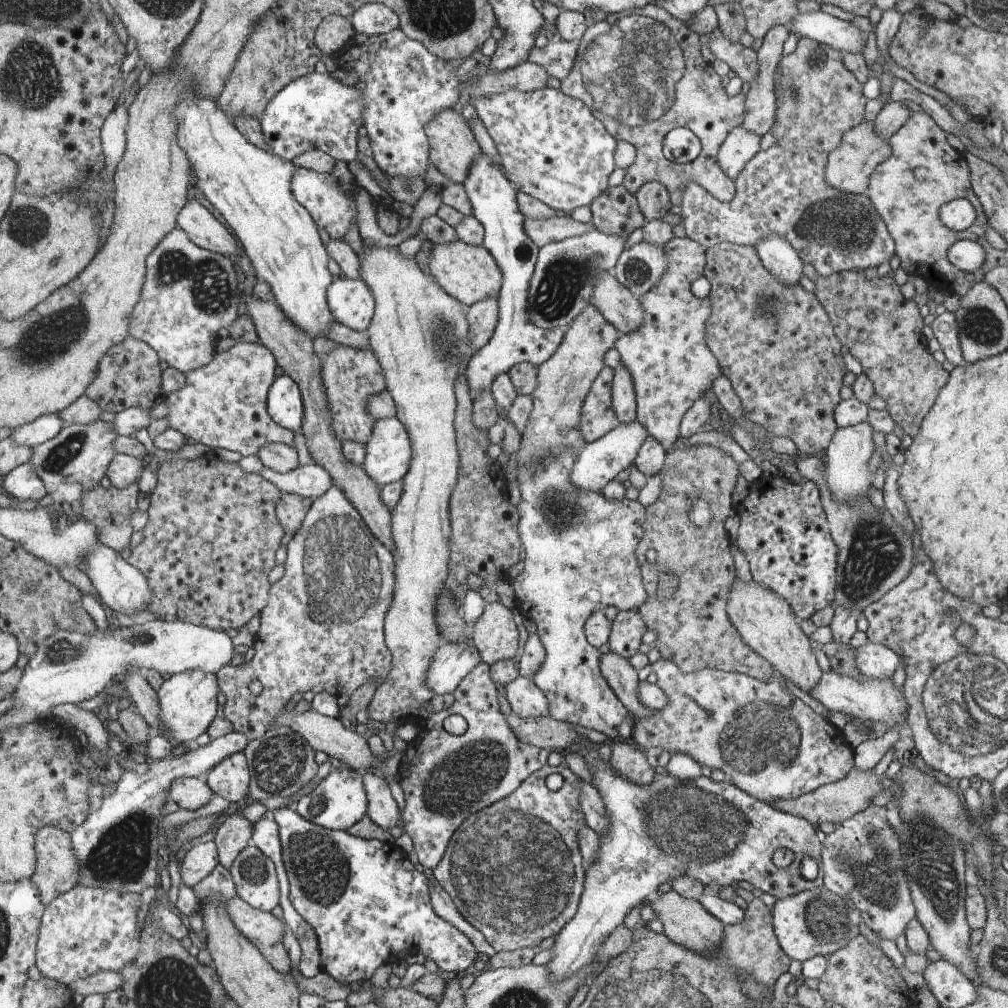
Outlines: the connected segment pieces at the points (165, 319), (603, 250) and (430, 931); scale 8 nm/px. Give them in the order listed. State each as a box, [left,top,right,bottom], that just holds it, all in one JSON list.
[[129,227,240,375],[529,228,627,329],[270,807,478,985]]

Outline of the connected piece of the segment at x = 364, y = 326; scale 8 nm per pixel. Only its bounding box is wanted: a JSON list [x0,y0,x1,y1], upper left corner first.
[328,278,376,331]

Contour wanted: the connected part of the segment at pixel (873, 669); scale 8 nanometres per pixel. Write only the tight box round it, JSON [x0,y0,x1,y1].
[854,642,901,678]

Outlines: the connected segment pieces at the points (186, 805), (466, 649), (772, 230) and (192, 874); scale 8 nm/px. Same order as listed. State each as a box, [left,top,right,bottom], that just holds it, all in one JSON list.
[[170,777,214,811],[426,641,481,695],[678,144,895,276],[182,842,220,888]]

